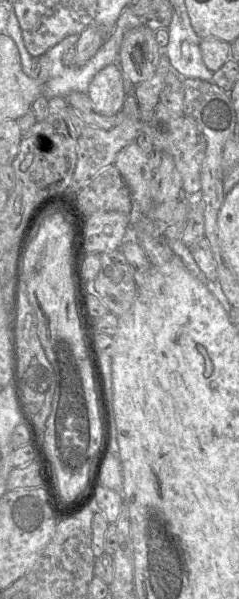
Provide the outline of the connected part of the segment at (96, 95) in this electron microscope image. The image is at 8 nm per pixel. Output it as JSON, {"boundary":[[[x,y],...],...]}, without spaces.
{"boundary":[[[118,62],[106,66],[94,76],[87,94],[101,114],[111,116],[120,112],[126,94]]]}

